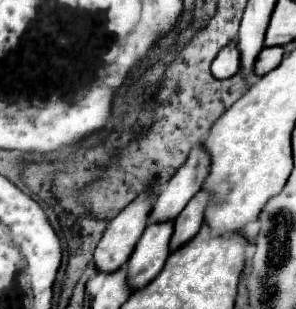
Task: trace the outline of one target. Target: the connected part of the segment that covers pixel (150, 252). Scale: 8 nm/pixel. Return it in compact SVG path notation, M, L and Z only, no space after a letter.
M174 221L150 223L140 241L136 243L134 253L128 259L128 281L132 289L142 289L148 285L164 267L170 255L170 237L174 233Z

